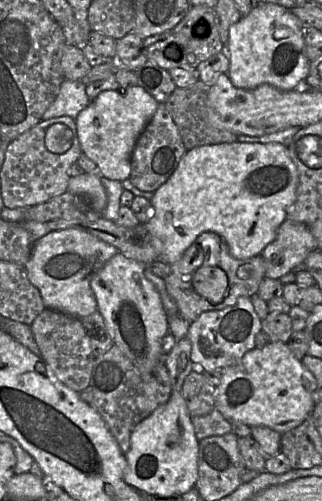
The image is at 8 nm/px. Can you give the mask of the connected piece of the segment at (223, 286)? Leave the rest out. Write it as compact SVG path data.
M202 266L192 280L195 291L212 304L221 303L228 290L228 276L217 266Z

